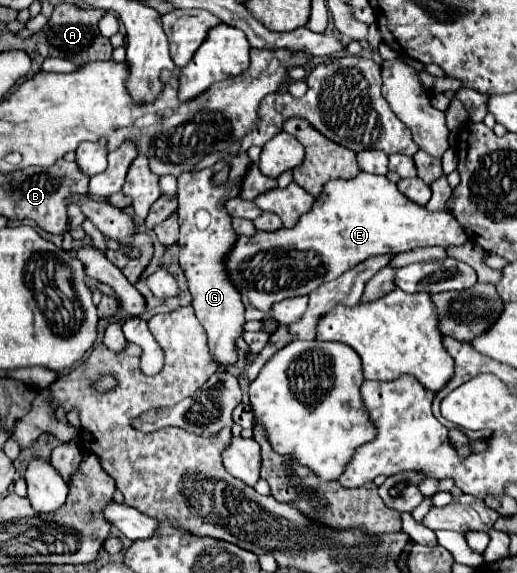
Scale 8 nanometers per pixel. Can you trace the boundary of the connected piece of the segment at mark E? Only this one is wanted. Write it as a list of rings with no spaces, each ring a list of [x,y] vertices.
[[[361,172],[353,180],[331,180],[325,184],[323,194],[315,200],[309,214],[303,214],[295,228],[279,232],[257,232],[255,236],[239,236],[227,258],[227,272],[241,294],[249,298],[249,302],[267,312],[275,302],[293,296],[307,296],[323,282],[331,282],[339,278],[347,268],[355,268],[363,260],[383,254],[401,254],[415,248],[429,246],[461,246],[469,242],[463,226],[449,212],[427,212],[425,206],[411,202],[405,194],[399,192],[397,184],[389,182],[385,176]]]

